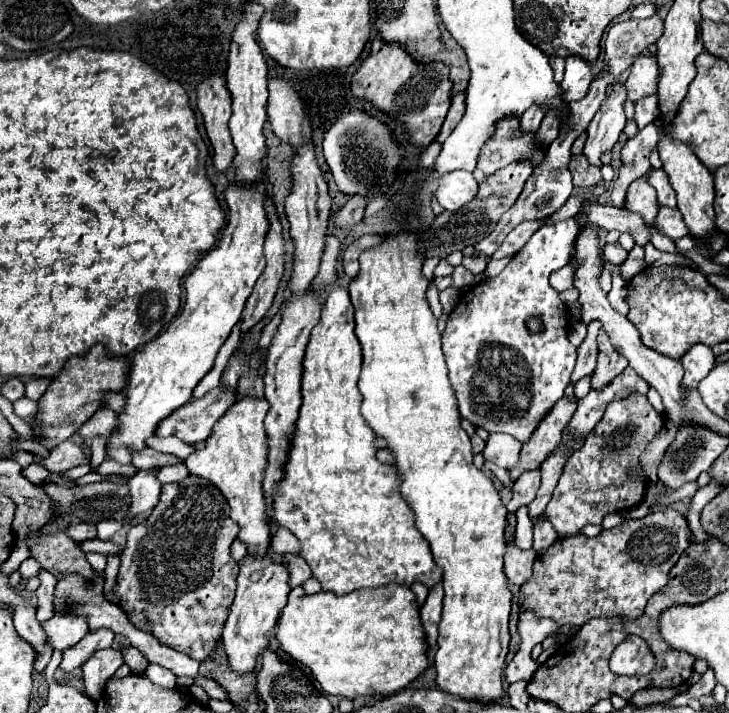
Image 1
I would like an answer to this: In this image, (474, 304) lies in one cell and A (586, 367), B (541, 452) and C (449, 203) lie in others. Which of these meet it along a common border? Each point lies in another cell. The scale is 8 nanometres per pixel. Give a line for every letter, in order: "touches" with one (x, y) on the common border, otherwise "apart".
A: touches (574, 366)
B: touches (543, 419)
C: apart

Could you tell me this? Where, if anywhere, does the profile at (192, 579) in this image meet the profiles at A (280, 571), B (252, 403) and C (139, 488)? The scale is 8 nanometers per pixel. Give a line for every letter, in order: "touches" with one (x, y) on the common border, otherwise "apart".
A: touches (232, 602)
B: touches (223, 496)
C: touches (158, 499)

